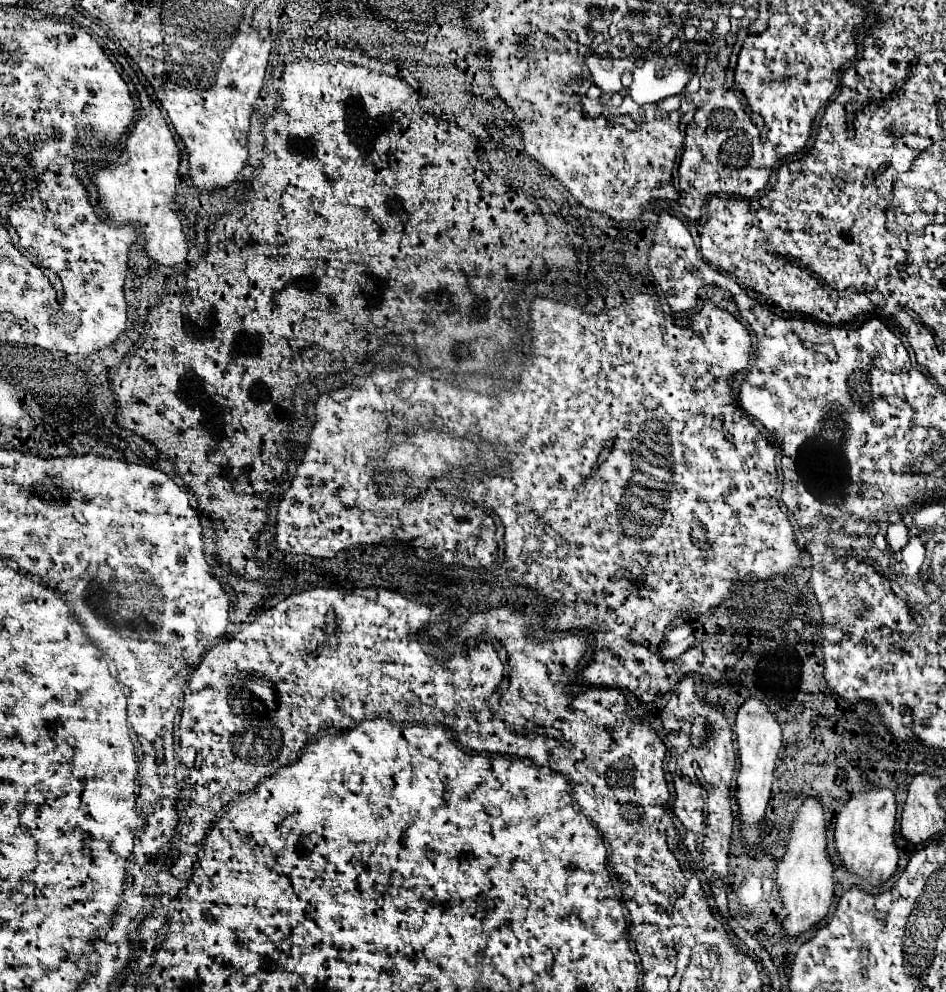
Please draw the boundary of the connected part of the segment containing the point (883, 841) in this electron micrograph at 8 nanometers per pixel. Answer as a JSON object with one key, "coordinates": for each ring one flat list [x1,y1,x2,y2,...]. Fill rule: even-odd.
{"coordinates":[[873,787,853,795,835,821,835,845,843,859,843,865,867,879,871,885,881,885,897,871,899,849,895,843,897,825,897,801,895,793,887,787]]}

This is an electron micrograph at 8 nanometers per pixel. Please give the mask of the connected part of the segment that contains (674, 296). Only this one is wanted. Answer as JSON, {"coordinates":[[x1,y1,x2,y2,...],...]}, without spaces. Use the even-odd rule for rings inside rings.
{"coordinates":[[663,211,659,215,659,223,657,223,655,233,657,235,653,239,653,249,649,251,649,269,651,269,657,285,665,293,667,303,673,313,693,311,699,303,699,291,703,285,701,281,707,281,707,285,709,285,709,283,713,283,713,279,723,279,723,277,707,275,707,271,713,271,713,269,701,259,701,255,693,243,693,237,681,219]]}

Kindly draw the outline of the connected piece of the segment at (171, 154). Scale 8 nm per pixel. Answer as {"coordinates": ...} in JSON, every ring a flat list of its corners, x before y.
{"coordinates":[[108,37,106,39,108,50,115,55,115,59,123,65,125,73,135,83,141,107,137,123,125,143,123,155,113,165,97,167,97,171,93,173,93,183,97,185,99,203,103,205,105,213,117,223,141,223,145,235,145,249,149,257,153,257,159,265,171,267,185,261,187,255,187,239,181,229,181,219,179,213,173,209,181,149,173,139,173,133,169,131,157,103,147,95,145,87,141,85,135,69,129,69,127,59,117,49,117,45]]}

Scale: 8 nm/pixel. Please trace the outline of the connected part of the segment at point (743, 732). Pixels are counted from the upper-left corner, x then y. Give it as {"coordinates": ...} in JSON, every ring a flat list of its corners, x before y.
{"coordinates":[[749,697,737,711,737,745,739,745,739,775,737,775,737,803,739,803,739,817,743,821,743,839,747,843,755,843,759,837,759,823,765,815,767,801,771,795,773,771,777,753,781,747,781,727,773,711,759,699]]}

